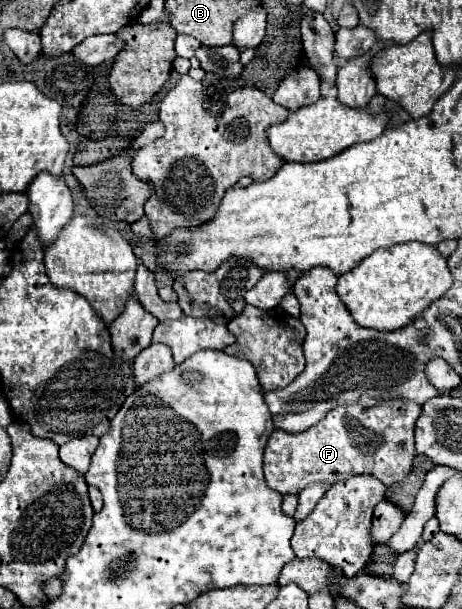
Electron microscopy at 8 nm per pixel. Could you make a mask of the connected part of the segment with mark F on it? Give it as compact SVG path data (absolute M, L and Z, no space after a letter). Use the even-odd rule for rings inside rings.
M385 399L375 407L361 407L361 403L337 405L303 433L275 429L263 453L265 481L283 495L299 493L311 481L337 483L357 473L369 473L381 483L393 485L411 471L415 457L413 427L419 415L421 405L415 401ZM361 427L367 431L361 431Z

